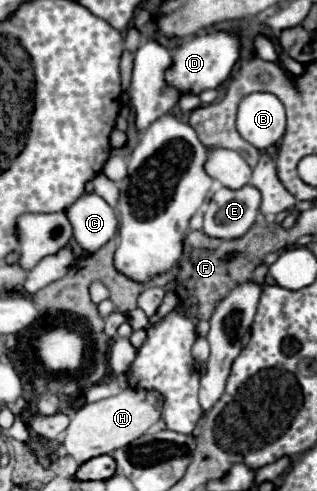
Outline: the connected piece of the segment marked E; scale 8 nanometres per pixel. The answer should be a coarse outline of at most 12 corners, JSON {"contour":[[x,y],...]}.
{"contour":[[219,188],[203,232],[237,240],[259,216],[259,190]]}

